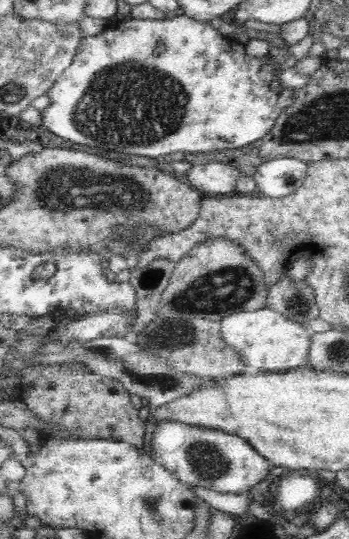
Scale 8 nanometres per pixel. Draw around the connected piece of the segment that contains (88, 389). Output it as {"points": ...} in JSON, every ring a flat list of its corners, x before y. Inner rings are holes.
{"points":[[82,361,38,364,24,370,22,382,16,388,16,397,26,403,27,408,38,417,57,424,54,429,44,431,46,436,114,439,142,448,146,421,138,417,138,409,132,404,126,387,120,382,114,384,114,379,92,374,92,369],[60,427,62,431,58,431]]}

